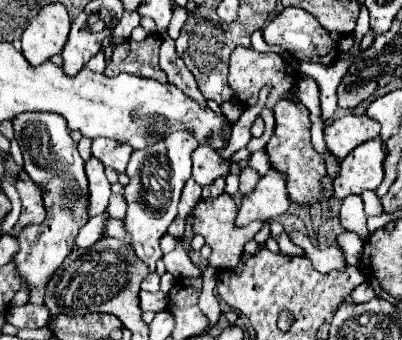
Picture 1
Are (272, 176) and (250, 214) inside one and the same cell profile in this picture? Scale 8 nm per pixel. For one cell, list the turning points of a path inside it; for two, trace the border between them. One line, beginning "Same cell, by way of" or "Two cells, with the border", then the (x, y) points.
Same cell, by way of (267, 195)

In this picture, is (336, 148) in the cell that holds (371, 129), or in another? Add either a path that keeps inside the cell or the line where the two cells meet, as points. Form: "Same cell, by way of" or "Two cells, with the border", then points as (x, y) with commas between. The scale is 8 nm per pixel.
Same cell, by way of (365, 135)

